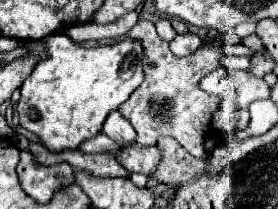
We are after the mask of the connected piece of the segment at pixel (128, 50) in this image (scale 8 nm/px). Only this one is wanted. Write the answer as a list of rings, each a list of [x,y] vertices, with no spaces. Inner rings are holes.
[[[53,34],[49,38],[43,38],[43,42],[47,46],[49,60],[37,62],[35,70],[27,76],[27,80],[21,86],[21,100],[17,102],[19,126],[33,132],[49,152],[75,150],[81,142],[97,136],[107,114],[111,110],[117,110],[143,82],[143,48],[135,40],[125,40],[101,48],[81,48],[65,34]]]

